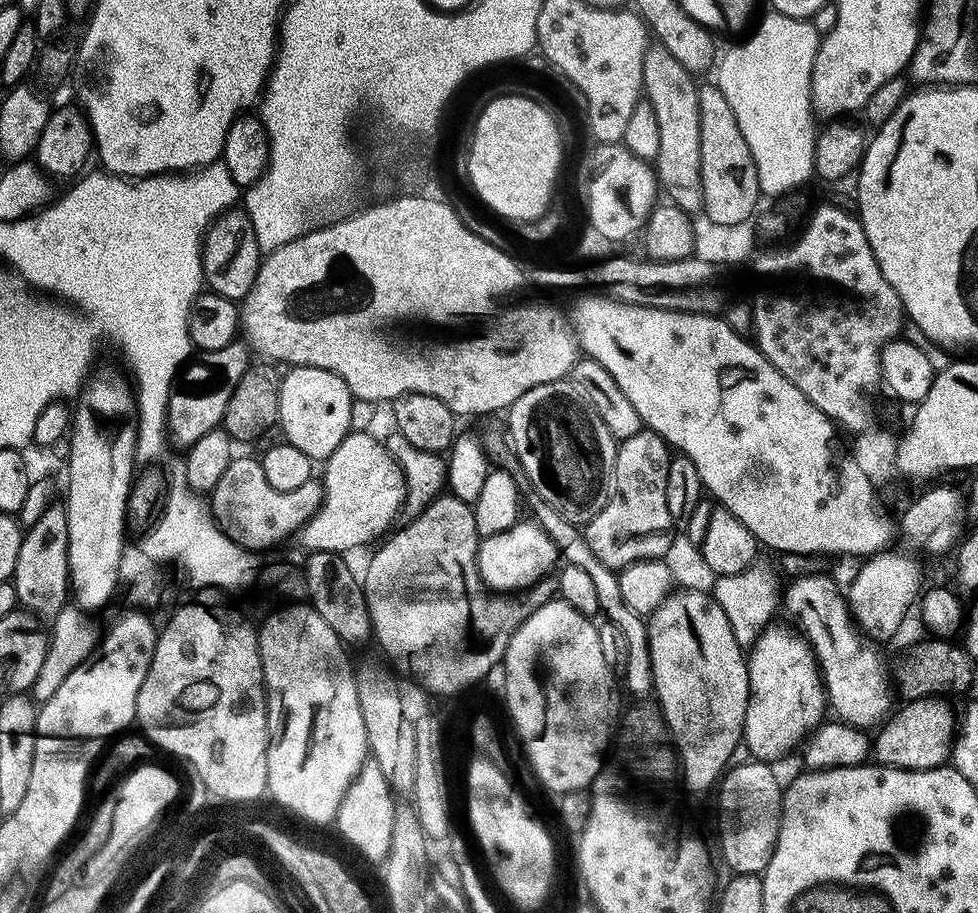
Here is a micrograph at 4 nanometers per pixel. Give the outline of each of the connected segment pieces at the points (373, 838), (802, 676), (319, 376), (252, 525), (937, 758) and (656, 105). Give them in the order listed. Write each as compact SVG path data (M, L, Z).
M366 762L346 790L344 801L336 811L334 828L344 835L346 843L353 844L366 859L384 862L391 850L391 834L394 831L397 807L398 802L392 788L386 782L386 774L382 774L382 770L378 770L376 764Z
M773 623L765 628L748 654L748 702L744 719L743 743L749 755L761 763L777 763L796 749L823 723L827 713L827 692L823 676L820 675L816 656L807 640L797 631L782 628Z
M289 367L284 381L278 384L280 389L279 431L284 431L283 439L292 444L302 454L306 454L314 462L328 459L334 450L353 431L352 404L354 397L346 382L338 378L338 374L330 374L330 370L317 368Z
M237 455L226 466L222 478L218 478L210 493L210 507L213 518L234 543L243 548L257 550L280 544L287 536L295 537L300 527L320 508L324 490L319 479L302 482L298 490L274 490L266 482L259 459Z
M924 696L920 700L901 703L900 710L898 708L875 733L875 763L885 768L905 768L915 772L947 765L952 755L953 740L956 739L958 719L944 700L947 699Z
M659 42L649 43L646 54L642 58L642 82L644 83L643 95L646 97L646 102L654 110L654 116L658 118L658 135L659 135L659 145L658 154L656 155L654 161L654 171L656 173L656 179L658 181L659 187L662 189L669 201L675 204L676 207L681 208L683 212L689 214L696 214L701 211L704 207L704 199L702 198L702 178L700 177L700 139L698 138L698 94L700 93L697 81L695 80L693 73L686 70L686 66L682 66L682 62L678 62L678 58L674 58L674 54L670 54L670 50L666 50L666 46L662 46Z

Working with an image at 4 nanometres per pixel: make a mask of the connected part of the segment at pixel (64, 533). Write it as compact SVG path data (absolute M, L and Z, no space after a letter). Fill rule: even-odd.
M52 503L34 526L23 529L11 582L16 591L17 605L37 618L56 616L69 603L68 509L63 503Z

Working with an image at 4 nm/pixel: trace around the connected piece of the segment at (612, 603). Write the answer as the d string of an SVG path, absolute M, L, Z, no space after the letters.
M548 504L548 512L544 516L535 516L535 523L539 524L547 532L547 536L554 541L565 563L576 565L587 572L591 577L596 595L598 596L599 611L601 615L618 626L622 631L622 636L626 638L627 662L622 670L622 676L626 682L627 690L636 698L650 696L653 691L653 668L650 666L649 634L647 621L629 609L622 598L620 577L604 563L598 562L594 552L584 538L584 533L577 525L562 518L552 506Z

